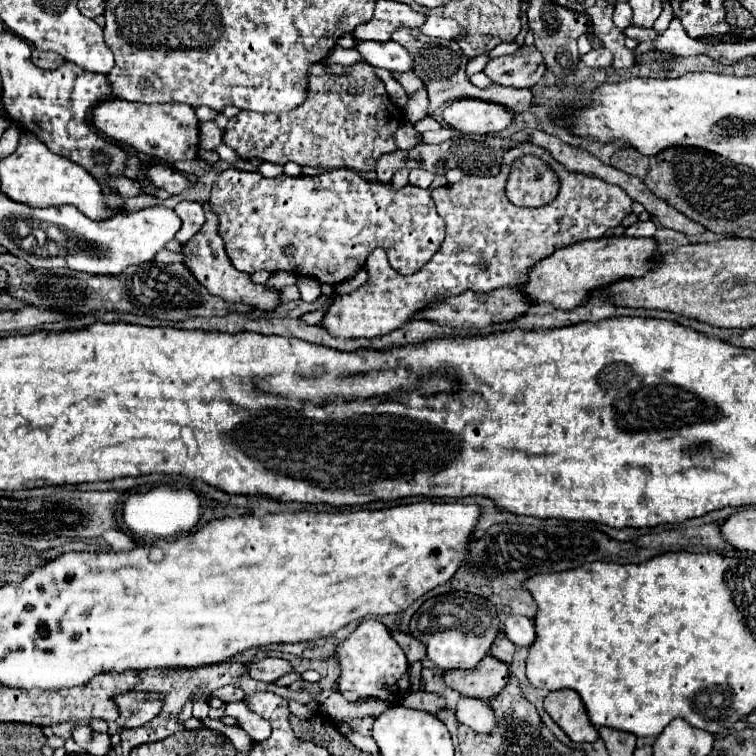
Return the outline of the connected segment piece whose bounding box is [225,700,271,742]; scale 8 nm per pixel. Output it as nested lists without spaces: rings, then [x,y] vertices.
[[[243,700],[226,703],[225,714],[237,718],[239,726],[241,726],[255,742],[263,742],[263,740],[267,740],[267,738],[271,736],[271,724],[269,724],[265,718],[261,718],[259,714],[251,712]]]

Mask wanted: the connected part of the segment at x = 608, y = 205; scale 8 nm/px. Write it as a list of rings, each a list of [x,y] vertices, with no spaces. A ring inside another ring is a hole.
[[[519,144],[511,150],[507,150],[497,176],[465,174],[461,182],[447,184],[432,190],[431,197],[437,213],[447,224],[447,236],[445,236],[445,242],[441,244],[441,252],[437,252],[425,264],[425,268],[421,268],[419,272],[415,272],[411,276],[401,276],[399,272],[389,268],[385,252],[375,252],[373,250],[369,254],[367,262],[365,262],[365,270],[369,274],[367,282],[363,286],[359,286],[355,292],[339,296],[323,318],[325,328],[333,336],[339,336],[339,338],[359,338],[359,336],[373,338],[373,336],[387,334],[387,332],[393,332],[397,328],[403,328],[417,312],[421,312],[423,308],[427,308],[435,300],[443,300],[443,298],[449,298],[449,296],[459,296],[467,290],[491,292],[491,290],[497,290],[497,288],[503,288],[503,286],[525,284],[529,280],[529,270],[539,260],[551,256],[555,250],[565,248],[569,244],[581,242],[581,240],[591,240],[591,238],[601,238],[609,228],[619,226],[621,220],[631,214],[631,204],[633,204],[633,200],[629,198],[629,194],[623,188],[607,184],[605,180],[601,180],[597,176],[571,172],[563,164],[553,162],[553,156],[549,154],[549,150],[545,150],[541,146],[533,146],[533,144]],[[525,154],[535,154],[535,156],[541,156],[543,160],[549,160],[553,164],[553,170],[561,176],[561,192],[557,194],[557,200],[553,200],[553,204],[541,206],[541,208],[517,208],[507,200],[505,178],[509,176],[509,164],[513,160],[517,160],[517,156],[525,156]]]

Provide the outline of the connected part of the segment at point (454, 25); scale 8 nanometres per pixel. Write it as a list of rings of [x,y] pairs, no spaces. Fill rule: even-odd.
[[[429,16],[429,20],[421,26],[421,32],[441,40],[459,40],[459,36],[467,34],[467,30],[459,22],[449,18],[437,18],[437,16]]]

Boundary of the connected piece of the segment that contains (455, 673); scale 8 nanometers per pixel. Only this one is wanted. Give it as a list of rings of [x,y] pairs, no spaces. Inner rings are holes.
[[[485,656],[475,668],[471,670],[449,670],[443,674],[445,684],[469,698],[487,700],[493,694],[499,694],[501,688],[507,684],[509,666],[499,662],[493,656]]]

